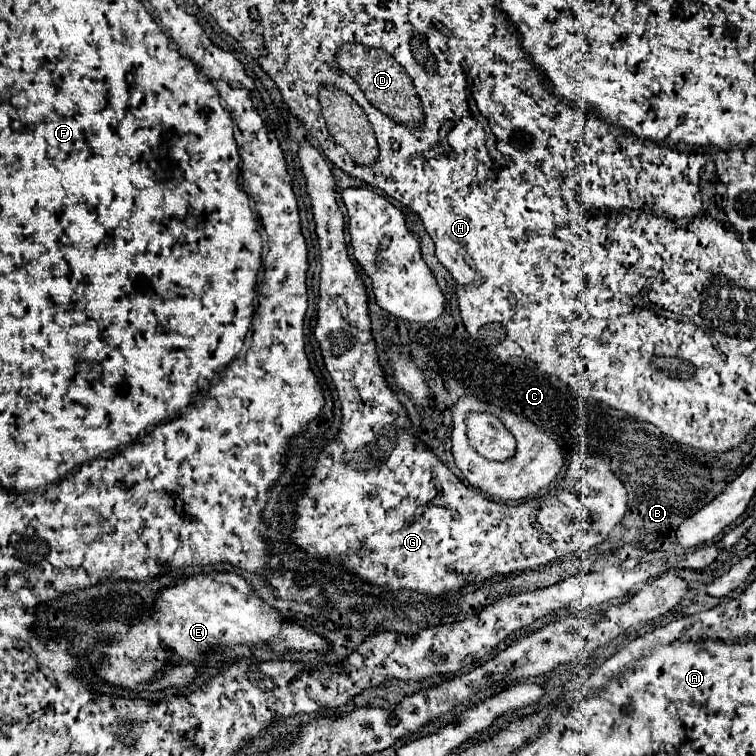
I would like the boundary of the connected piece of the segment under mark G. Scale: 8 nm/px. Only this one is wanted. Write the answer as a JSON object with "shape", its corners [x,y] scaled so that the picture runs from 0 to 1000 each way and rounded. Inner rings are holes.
{"shape":[[[409,187],[396,189],[393,208],[398,216],[398,229],[406,239],[406,258],[411,263],[417,308],[422,313],[422,340],[427,351],[419,433],[414,440],[422,451],[430,488],[438,496],[451,530],[451,565],[446,578],[435,583],[427,597],[422,597],[403,644],[390,657],[388,702],[382,716],[417,739],[433,742],[435,737],[446,737],[454,742],[456,753],[488,774],[517,782],[538,779],[565,790],[599,787],[620,771],[718,750],[747,734],[769,726],[779,729],[782,724],[795,721],[821,692],[829,676],[829,649],[798,607],[758,598],[747,636],[731,657],[718,657],[689,668],[668,668],[655,665],[612,642],[575,599],[570,599],[546,573],[538,573],[544,560],[536,538],[509,509],[507,491],[499,480],[497,455],[485,417],[485,385],[459,337],[454,313],[456,290],[443,266],[440,229],[430,208]]]}

